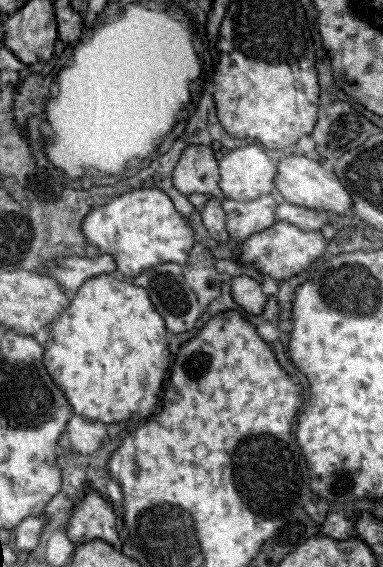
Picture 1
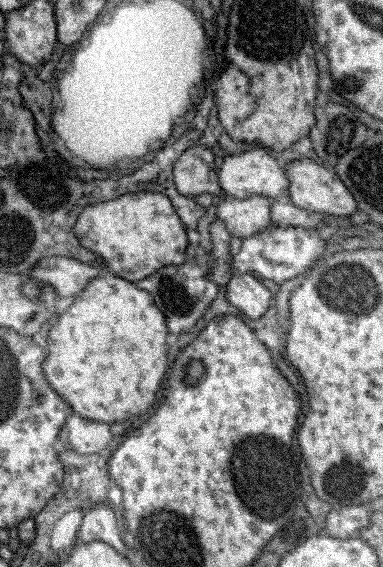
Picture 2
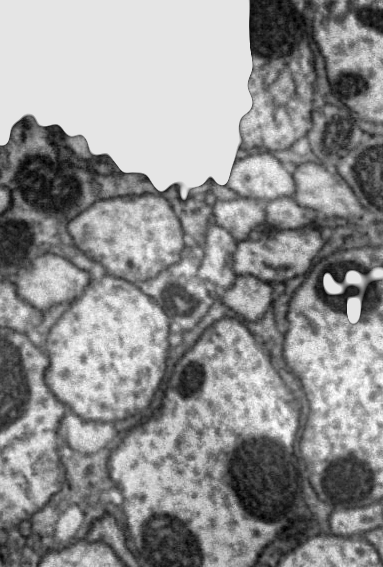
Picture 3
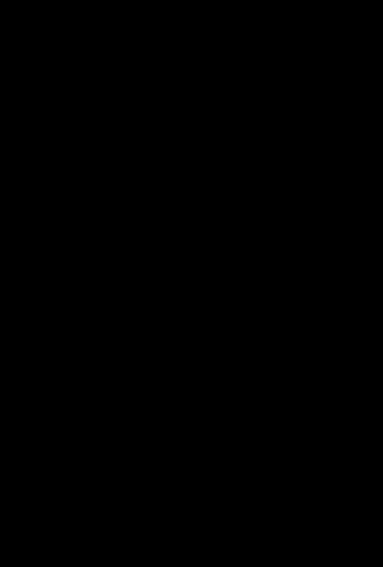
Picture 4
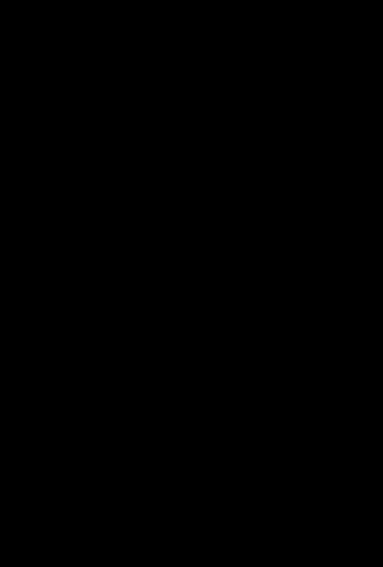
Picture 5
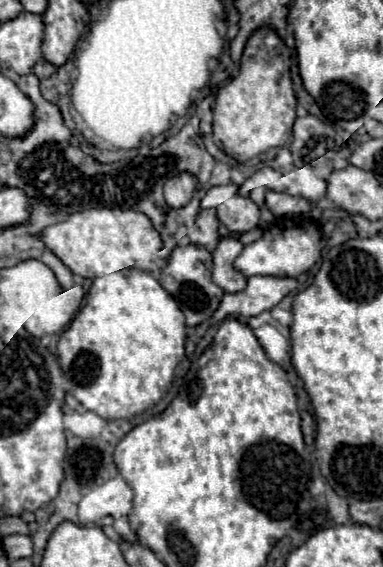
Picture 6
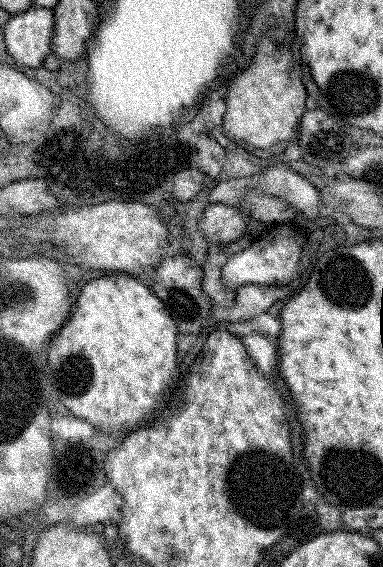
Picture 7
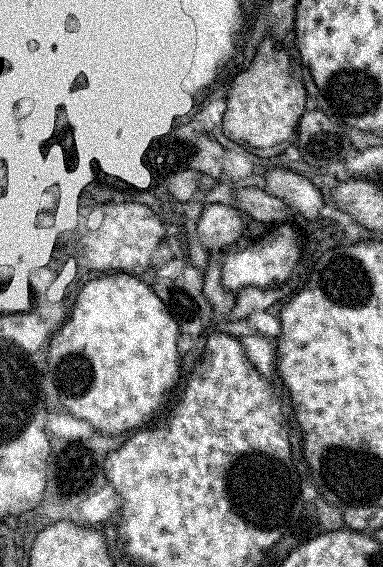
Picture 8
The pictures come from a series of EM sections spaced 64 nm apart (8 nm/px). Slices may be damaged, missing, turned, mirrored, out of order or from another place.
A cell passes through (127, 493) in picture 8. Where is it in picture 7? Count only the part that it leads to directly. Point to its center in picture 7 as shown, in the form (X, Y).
(206, 490)

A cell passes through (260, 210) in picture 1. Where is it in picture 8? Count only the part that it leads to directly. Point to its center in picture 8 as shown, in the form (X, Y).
(219, 227)

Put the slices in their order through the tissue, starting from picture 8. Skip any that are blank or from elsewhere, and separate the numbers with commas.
8, 7, 6, 3, 2, 1

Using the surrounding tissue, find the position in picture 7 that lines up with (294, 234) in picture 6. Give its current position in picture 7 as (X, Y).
(284, 242)

